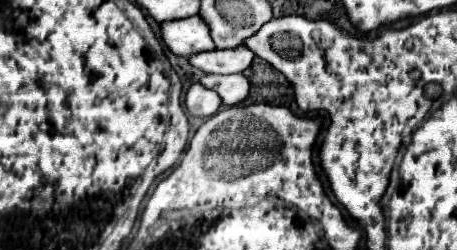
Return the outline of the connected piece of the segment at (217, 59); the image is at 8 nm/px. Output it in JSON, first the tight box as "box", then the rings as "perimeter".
{"box":[189,46,253,74],"perimeter":[[[245,46],[225,48],[225,50],[207,50],[189,56],[189,64],[207,72],[207,74],[235,74],[249,68],[253,52]]]}

